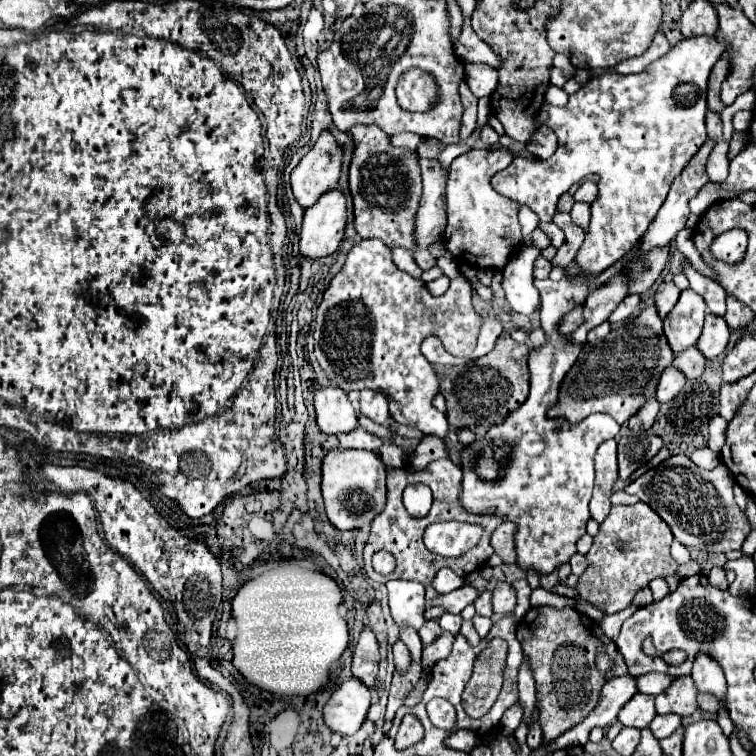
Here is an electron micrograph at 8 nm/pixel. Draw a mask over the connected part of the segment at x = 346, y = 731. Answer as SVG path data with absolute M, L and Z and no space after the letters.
M346 679L324 705L326 727L342 735L354 735L366 719L370 697L372 693L362 681Z

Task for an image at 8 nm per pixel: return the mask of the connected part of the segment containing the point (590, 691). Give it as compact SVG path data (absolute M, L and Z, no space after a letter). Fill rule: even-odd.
M552 607L530 609L518 623L516 637L534 673L540 711L538 723L544 731L544 745L548 745L550 741L586 719L586 715L596 707L600 689L604 687L608 677L612 677L612 673L626 673L626 667L622 663L624 659L620 657L620 651L616 649L614 641L602 633L596 621L570 607L562 611L556 611ZM596 653L608 653L612 657L614 665L608 673L600 673L596 669Z

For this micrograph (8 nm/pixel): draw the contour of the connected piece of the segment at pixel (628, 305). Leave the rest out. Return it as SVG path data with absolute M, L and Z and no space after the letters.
M630 295L626 297L614 311L612 311L612 317L608 317L610 323L622 323L634 313L634 309L638 307L638 295Z

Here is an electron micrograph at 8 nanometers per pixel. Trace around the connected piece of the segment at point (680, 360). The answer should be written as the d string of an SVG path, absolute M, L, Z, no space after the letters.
M690 347L682 353L678 353L672 361L672 365L676 369L680 369L686 379L698 379L702 373L704 373L704 367L706 367L706 359L700 355L700 351L696 347Z

